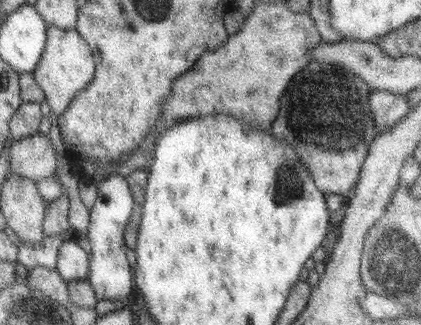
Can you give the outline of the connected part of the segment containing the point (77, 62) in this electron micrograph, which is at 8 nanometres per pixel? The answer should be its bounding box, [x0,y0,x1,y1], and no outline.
[32,25,94,117]

